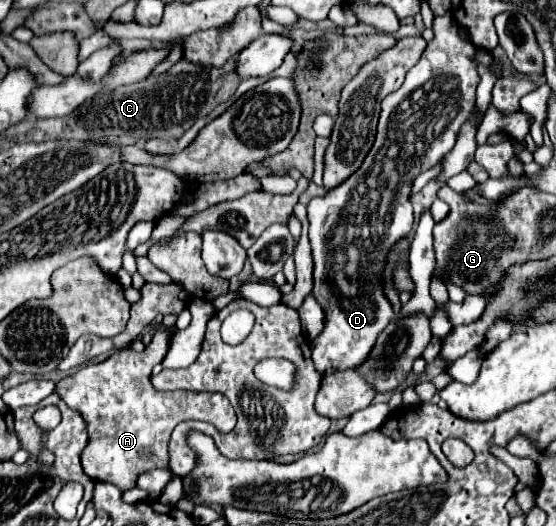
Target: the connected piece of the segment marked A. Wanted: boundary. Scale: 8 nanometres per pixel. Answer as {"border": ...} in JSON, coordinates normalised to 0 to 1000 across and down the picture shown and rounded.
{"border":[[[311,627],[282,631],[257,669],[221,662],[182,692],[153,696],[103,726],[99,745],[124,776],[146,783],[160,817],[160,844],[146,863],[153,901],[178,916],[200,916],[218,932],[236,932],[246,905],[272,890],[300,890],[300,840],[311,814],[333,798],[365,798],[394,821],[423,814],[423,779],[401,749],[390,745],[282,745],[272,730],[272,700],[286,692],[308,650]]]}

